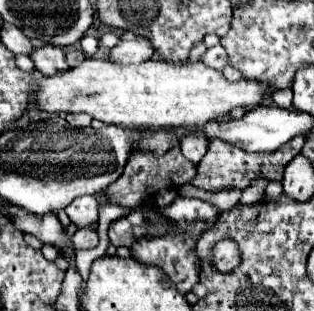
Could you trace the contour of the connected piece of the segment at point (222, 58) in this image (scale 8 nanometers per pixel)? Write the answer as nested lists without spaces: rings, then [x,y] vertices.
[[[222,45],[210,47],[210,49],[204,53],[202,61],[204,61],[206,65],[212,65],[214,69],[220,69],[220,71],[230,63],[230,61],[228,61],[228,53],[226,53],[226,49],[224,49]]]

